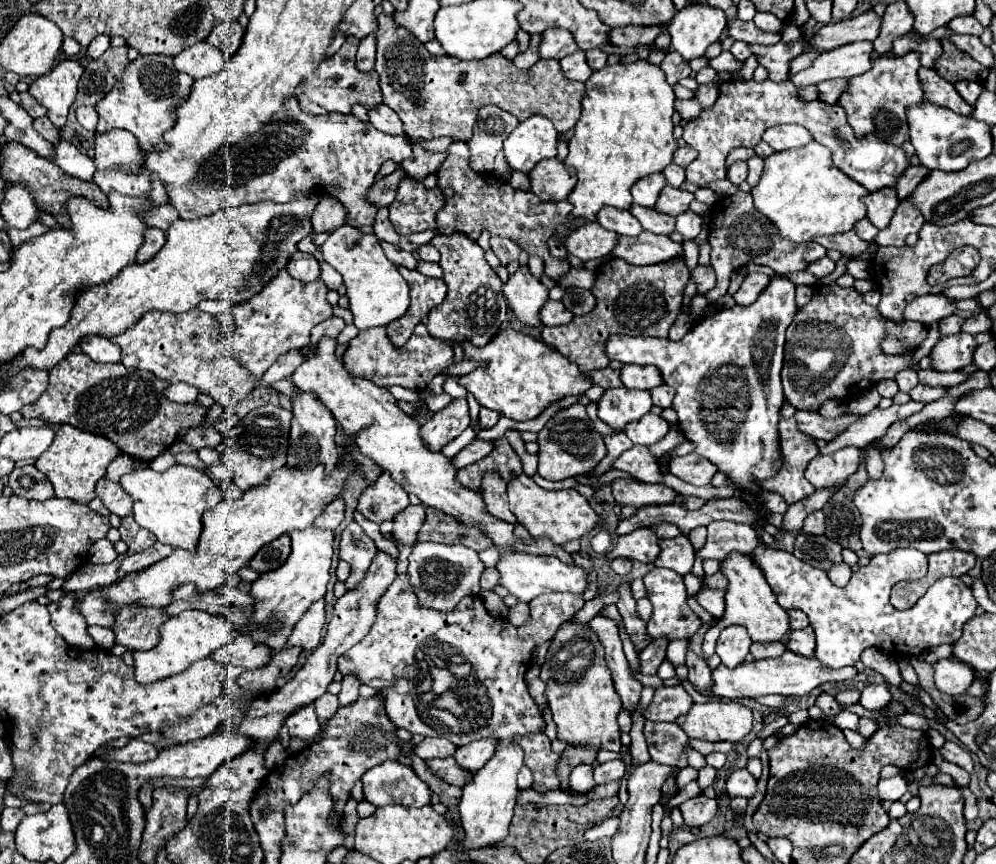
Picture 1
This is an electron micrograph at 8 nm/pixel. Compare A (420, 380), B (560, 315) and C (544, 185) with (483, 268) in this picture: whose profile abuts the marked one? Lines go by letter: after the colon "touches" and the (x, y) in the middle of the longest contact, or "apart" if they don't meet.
A: touches (435, 336)
B: apart
C: apart

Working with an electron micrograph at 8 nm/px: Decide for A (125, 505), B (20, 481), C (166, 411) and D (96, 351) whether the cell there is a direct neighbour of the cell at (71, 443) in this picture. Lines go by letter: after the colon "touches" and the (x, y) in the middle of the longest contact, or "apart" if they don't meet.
A: touches (95, 485)
B: touches (46, 477)
C: touches (91, 432)
D: apart

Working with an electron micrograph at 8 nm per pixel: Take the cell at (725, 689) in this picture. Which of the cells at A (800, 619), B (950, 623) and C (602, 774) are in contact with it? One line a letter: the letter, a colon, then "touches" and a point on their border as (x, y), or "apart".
A: apart
B: touches (828, 666)
C: apart

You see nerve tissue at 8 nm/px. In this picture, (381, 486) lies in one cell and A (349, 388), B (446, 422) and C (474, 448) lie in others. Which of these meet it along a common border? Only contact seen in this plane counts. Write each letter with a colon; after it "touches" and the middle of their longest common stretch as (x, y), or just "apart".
A: touches (395, 481)
B: apart
C: apart

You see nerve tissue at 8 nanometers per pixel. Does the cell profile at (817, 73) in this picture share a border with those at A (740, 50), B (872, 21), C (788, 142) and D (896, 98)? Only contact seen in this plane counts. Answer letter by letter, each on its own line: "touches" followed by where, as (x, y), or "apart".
A: apart
B: touches (847, 44)
C: apart
D: touches (863, 73)

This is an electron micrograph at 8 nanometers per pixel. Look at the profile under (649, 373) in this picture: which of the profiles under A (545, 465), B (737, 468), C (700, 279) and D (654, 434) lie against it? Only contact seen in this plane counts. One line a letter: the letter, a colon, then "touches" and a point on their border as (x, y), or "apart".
A: apart
B: touches (648, 364)
C: apart
D: apart

